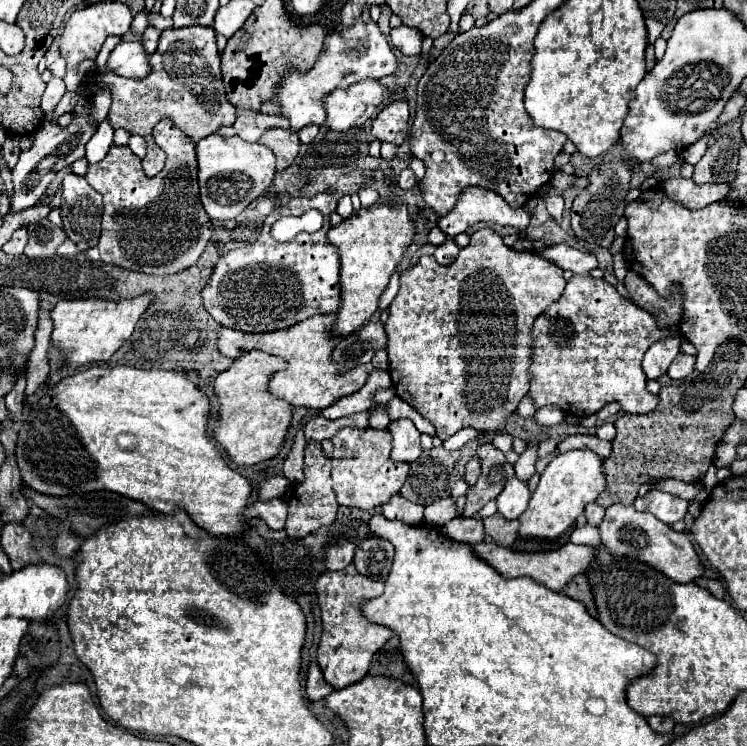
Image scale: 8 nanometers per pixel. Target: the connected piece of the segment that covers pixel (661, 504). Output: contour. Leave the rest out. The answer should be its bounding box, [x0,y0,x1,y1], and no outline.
[633,490,689,526]

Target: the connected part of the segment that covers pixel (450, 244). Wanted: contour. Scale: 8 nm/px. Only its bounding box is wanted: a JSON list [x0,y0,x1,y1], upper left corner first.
[433,238,459,266]

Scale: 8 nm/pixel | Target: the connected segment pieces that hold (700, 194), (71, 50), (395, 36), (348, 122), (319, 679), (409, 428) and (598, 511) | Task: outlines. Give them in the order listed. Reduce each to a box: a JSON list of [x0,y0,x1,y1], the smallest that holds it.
[[661,178,729,210],[59,2,131,68],[391,26,421,56],[323,80,405,132],[305,662,333,700],[387,418,423,462],[585,502,605,526]]

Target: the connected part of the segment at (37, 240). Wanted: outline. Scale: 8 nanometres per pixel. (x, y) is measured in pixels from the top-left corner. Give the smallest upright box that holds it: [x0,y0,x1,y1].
[25,220,67,258]

